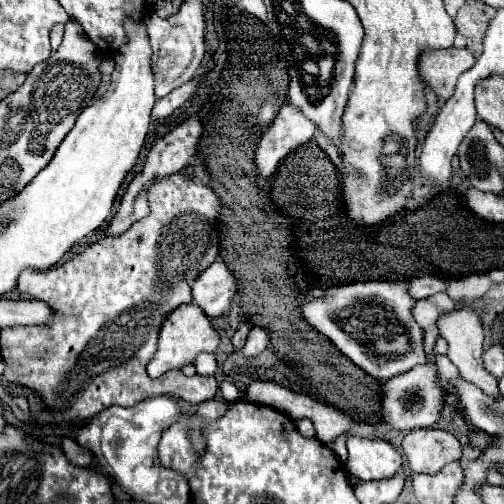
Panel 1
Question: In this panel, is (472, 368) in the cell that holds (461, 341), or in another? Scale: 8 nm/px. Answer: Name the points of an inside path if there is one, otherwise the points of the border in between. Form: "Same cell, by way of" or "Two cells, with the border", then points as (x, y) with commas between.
Same cell, by way of (467, 355)

